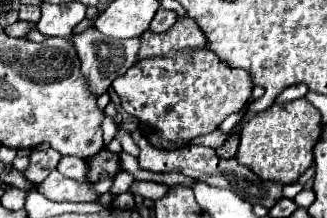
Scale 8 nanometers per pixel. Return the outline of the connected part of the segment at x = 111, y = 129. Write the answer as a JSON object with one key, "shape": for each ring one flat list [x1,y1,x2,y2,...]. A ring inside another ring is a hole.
{"shape":[[104,117,102,131,104,131,104,149,106,149,106,147,110,145,110,141,114,139,114,135,116,135,116,123,114,123,114,119,110,119,110,117]]}

